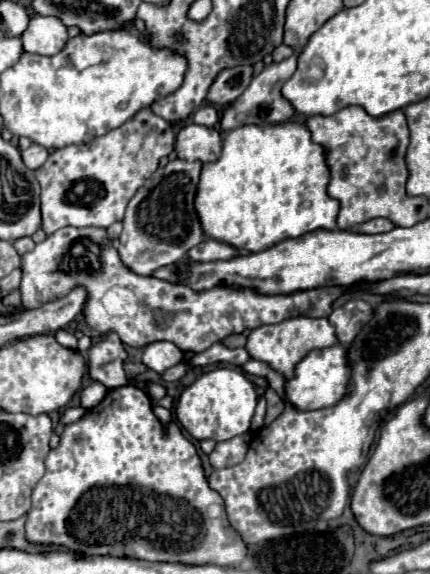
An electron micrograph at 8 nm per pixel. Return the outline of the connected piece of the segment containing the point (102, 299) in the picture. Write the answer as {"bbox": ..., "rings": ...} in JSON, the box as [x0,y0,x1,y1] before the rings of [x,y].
{"bbox":[22,226,346,352],"rings":[[[66,226],[50,234],[44,242],[36,244],[32,252],[22,256],[22,306],[40,308],[46,302],[66,296],[76,286],[86,286],[90,298],[84,308],[86,324],[98,332],[118,332],[120,340],[134,348],[158,340],[170,340],[180,350],[204,352],[212,344],[224,340],[230,334],[240,334],[246,328],[258,328],[264,324],[282,322],[288,316],[328,316],[332,302],[346,292],[344,286],[314,288],[294,294],[266,296],[248,288],[214,288],[206,292],[194,292],[184,284],[174,284],[150,276],[136,276],[128,272],[118,260],[114,246],[108,246],[110,238],[106,228],[74,228]]]}

